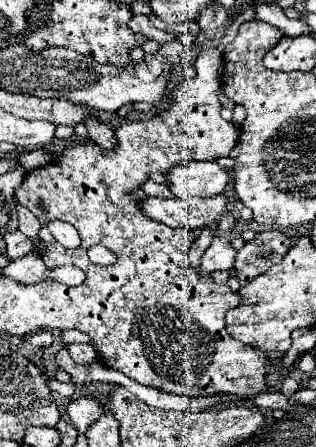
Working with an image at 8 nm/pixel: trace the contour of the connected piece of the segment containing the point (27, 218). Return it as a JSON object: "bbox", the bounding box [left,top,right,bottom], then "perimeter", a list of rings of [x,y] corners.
{"bbox":[18,206,44,254],"perimeter":[[[18,206],[18,220],[20,220],[20,230],[34,242],[34,246],[36,246],[34,252],[42,254],[42,246],[44,246],[44,244],[40,244],[40,238],[38,238],[38,232],[40,232],[42,224],[32,216],[30,210],[26,210],[26,208],[22,208],[22,206]]]}

